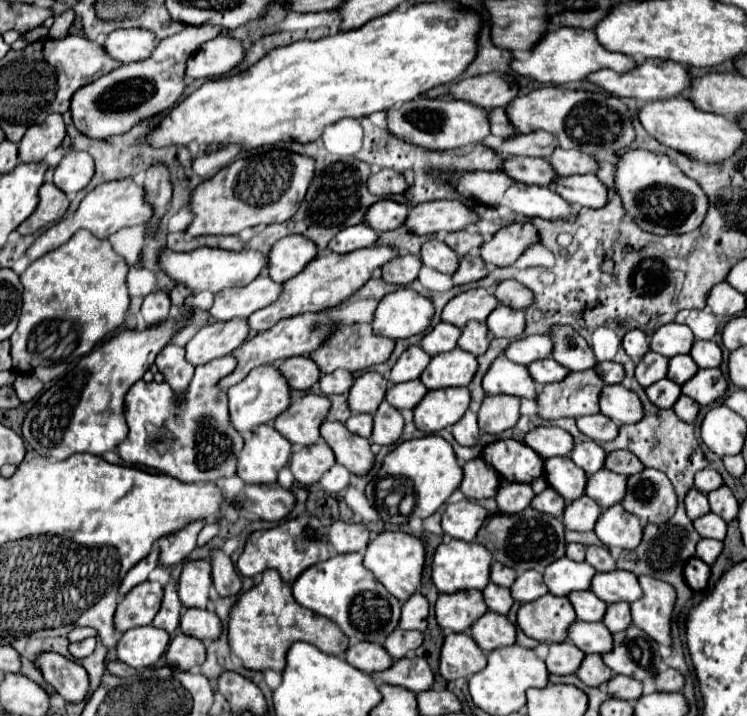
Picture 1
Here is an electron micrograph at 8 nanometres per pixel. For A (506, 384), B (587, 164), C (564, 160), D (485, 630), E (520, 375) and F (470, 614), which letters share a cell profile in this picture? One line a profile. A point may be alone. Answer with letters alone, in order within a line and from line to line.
A E
B C
D
F

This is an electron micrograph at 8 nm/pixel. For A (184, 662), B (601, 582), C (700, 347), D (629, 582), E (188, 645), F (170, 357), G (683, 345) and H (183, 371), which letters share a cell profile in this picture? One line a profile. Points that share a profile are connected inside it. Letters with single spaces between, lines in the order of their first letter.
A E
B D
C
F H
G

